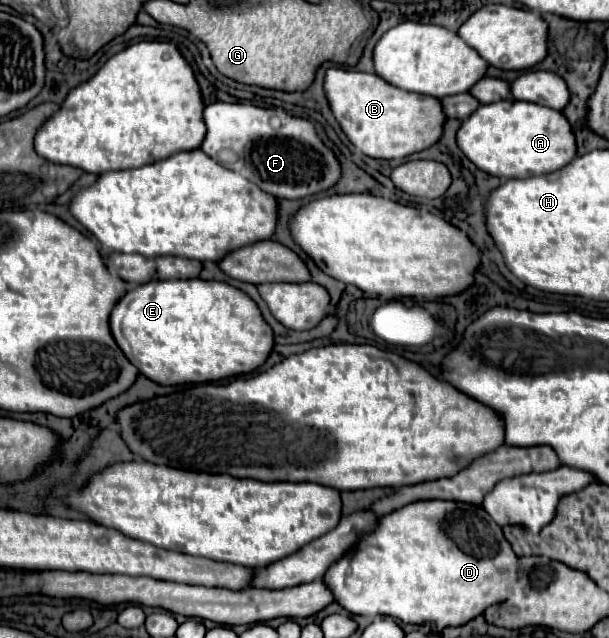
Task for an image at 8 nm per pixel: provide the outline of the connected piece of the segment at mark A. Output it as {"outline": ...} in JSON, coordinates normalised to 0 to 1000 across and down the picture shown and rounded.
{"outline":[[[847,155],[788,165],[759,190],[749,224],[785,265],[828,281],[860,281],[916,268],[946,243],[946,218],[920,174]]]}

